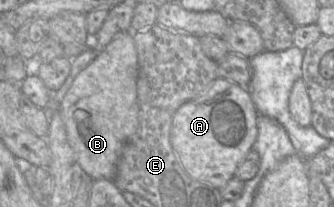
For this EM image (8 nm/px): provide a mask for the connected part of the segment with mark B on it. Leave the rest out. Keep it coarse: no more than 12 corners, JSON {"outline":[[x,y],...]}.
{"outline":[[119,32],[60,103],[83,172],[113,181],[138,129],[138,55]]}

